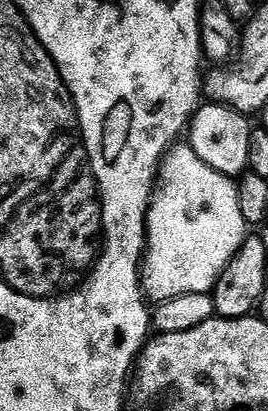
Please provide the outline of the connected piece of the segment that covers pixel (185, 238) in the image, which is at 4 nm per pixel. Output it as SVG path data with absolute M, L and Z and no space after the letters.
M175 142L170 150L162 156L162 162L154 184L154 193L150 197L150 210L146 212L146 250L144 252L144 262L140 268L140 287L145 298L147 300L154 299L155 304L160 304L172 297L184 297L184 293L211 294L218 284L219 277L232 261L232 257L236 257L236 253L240 250L246 238L248 238L248 224L244 221L244 213L240 209L238 183L231 176L212 169L212 165L204 165L204 161L200 161L200 157L196 157L196 153L191 149L189 142Z

